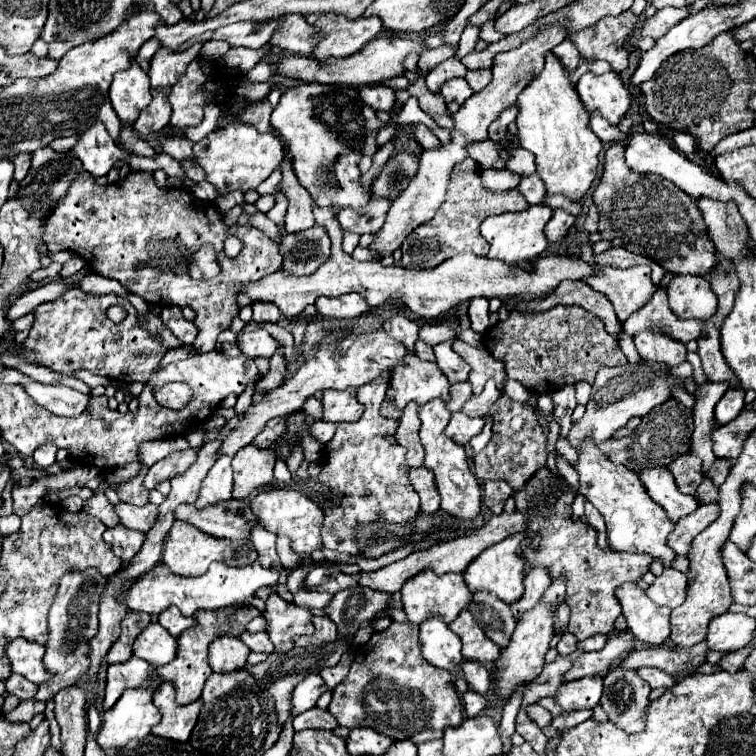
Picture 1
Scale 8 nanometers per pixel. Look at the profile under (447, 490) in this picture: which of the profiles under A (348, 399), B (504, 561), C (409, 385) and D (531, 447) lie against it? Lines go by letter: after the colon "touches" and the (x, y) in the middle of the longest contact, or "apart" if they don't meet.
A: apart
B: apart
C: touches (433, 399)
D: touches (473, 473)

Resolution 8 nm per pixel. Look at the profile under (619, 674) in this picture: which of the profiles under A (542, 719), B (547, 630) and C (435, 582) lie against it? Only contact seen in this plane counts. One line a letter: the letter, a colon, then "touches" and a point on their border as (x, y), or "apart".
A: apart
B: apart
C: apart

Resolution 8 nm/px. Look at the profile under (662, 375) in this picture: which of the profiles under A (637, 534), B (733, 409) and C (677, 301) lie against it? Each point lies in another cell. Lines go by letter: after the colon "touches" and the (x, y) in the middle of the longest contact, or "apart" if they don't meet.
A: touches (585, 438)
B: apart
C: apart

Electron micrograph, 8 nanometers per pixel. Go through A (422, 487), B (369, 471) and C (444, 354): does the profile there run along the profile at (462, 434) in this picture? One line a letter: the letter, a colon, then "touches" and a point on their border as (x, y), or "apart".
A: apart
B: apart
C: apart

